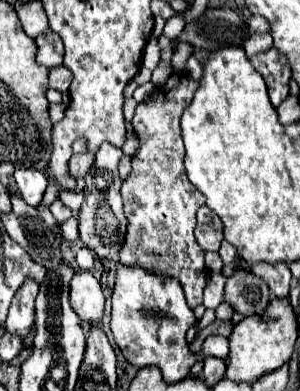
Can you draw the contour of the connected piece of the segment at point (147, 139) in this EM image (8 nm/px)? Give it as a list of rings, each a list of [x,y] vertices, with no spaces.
[[[172,74],[164,86],[158,86],[150,100],[138,104],[134,114],[134,132],[140,140],[138,152],[132,156],[132,172],[122,184],[122,198],[124,198],[124,214],[128,218],[128,234],[124,246],[120,250],[120,262],[124,266],[140,266],[150,270],[158,276],[172,276],[182,284],[186,294],[188,306],[194,310],[202,304],[202,290],[208,280],[208,270],[204,264],[204,250],[198,246],[194,238],[196,226],[196,212],[200,206],[206,204],[206,196],[192,186],[184,172],[184,144],[180,134],[180,116],[184,108],[192,102],[198,82],[188,78],[186,74]]]

